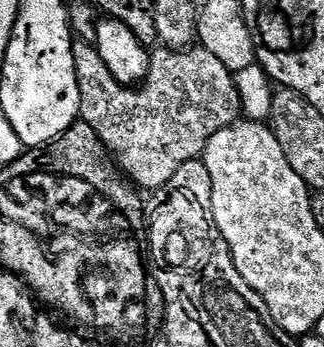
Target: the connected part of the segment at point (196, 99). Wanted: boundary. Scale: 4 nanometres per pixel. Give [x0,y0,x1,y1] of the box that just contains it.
[71,41,241,193]

